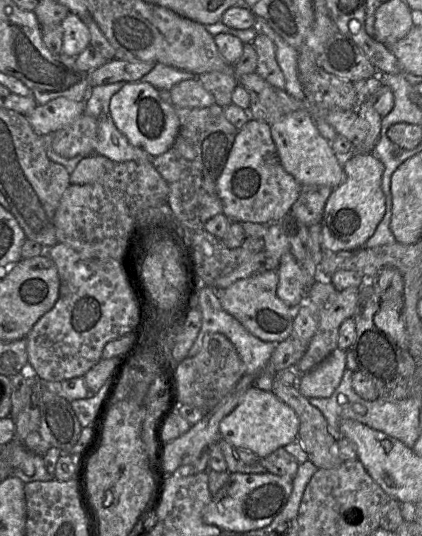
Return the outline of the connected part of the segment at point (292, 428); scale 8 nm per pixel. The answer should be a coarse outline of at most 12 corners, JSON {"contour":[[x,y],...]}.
{"contour":[[250,387],[220,438],[264,458],[298,437],[295,411]]}

